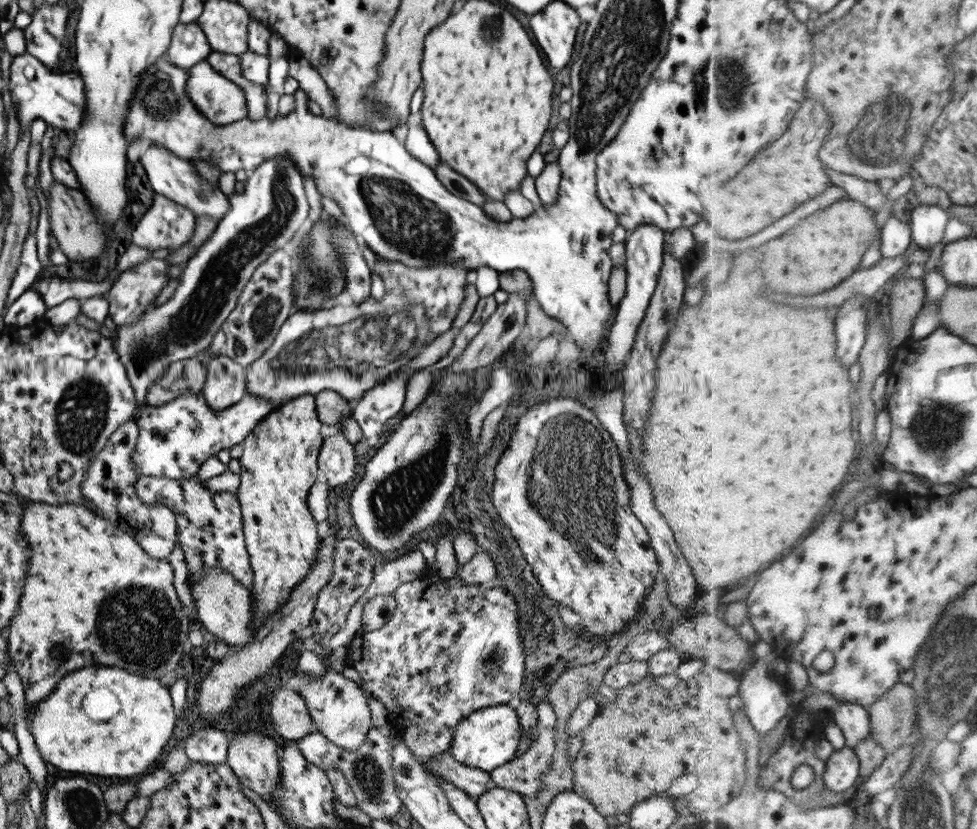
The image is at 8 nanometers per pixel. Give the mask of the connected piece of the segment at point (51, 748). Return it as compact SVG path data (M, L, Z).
M107 666L85 667L66 674L55 684L47 698L31 704L31 708L25 703L25 710L28 714L27 734L33 735L39 756L45 762L74 775L106 776L114 781L145 773L159 758L178 719L171 706L169 689L161 685L159 679Z

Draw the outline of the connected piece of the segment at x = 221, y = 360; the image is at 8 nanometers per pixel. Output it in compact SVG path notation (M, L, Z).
M221 352L211 362L207 362L205 373L202 395L213 412L229 408L246 393L241 366Z

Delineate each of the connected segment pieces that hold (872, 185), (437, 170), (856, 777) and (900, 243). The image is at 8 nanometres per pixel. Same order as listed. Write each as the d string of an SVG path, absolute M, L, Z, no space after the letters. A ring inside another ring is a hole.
M827 170L834 186L844 189L849 198L866 204L873 211L881 208L881 190L875 182L862 180L857 176Z
M439 162L431 170L435 179L441 182L441 186L444 186L451 194L479 206L485 202L486 196L483 192L479 192L479 188L475 188L475 184L471 184L444 163Z
M847 746L835 750L826 764L826 774L823 775L823 779L826 781L826 788L832 792L845 792L861 780L862 764L853 748Z
M895 216L887 219L881 237L880 253L883 258L901 257L901 254L915 248L910 222L901 222Z

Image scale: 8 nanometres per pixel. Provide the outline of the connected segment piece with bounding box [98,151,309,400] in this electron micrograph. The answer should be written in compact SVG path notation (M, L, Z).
M287 151L277 153L261 162L261 165L247 175L244 191L229 196L229 209L218 220L212 234L183 264L173 295L165 303L151 308L149 312L143 312L143 316L139 316L139 320L131 326L115 326L115 329L108 330L103 324L100 325L98 333L111 341L124 366L129 385L135 392L135 400L143 400L143 396L145 398L147 387L163 375L167 365L193 357L197 351L209 347L213 335L236 305L238 295L251 278L255 266L263 262L267 256L271 256L273 250L281 249L297 229L307 226L309 204L303 191L303 179L301 172L289 159Z

